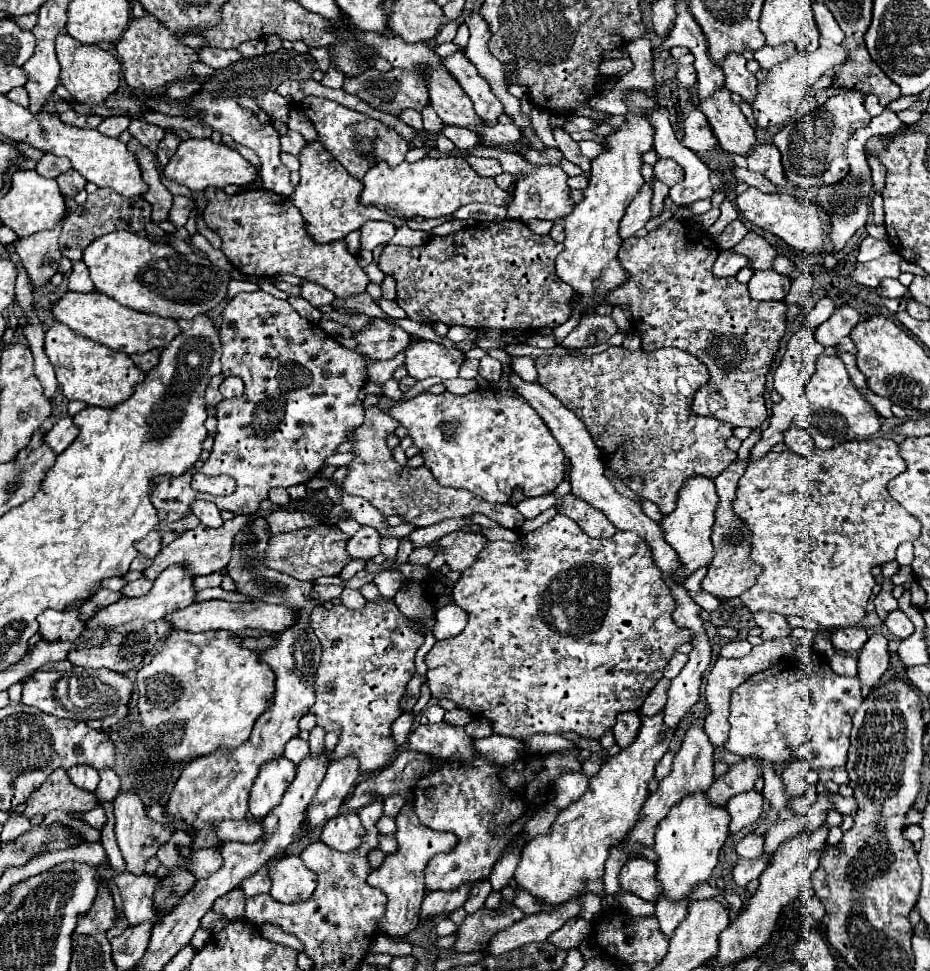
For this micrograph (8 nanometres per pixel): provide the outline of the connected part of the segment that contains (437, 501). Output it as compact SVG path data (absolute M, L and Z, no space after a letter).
M370 406L364 410L364 424L360 428L356 428L356 432L350 436L356 440L356 448L354 448L354 452L358 454L356 460L364 460L364 462L352 462L350 464L350 472L342 484L342 490L346 494L362 496L374 508L378 508L384 516L398 514L406 522L410 522L418 528L436 524L436 522L446 520L446 518L466 518L472 512L482 512L488 518L502 524L504 528L520 530L520 526L524 524L524 516L514 506L488 504L486 500L480 500L478 496L474 496L468 490L444 488L434 480L432 472L428 472L428 468L424 468L424 466L420 466L420 468L400 466L392 458L392 454L386 446L388 434L392 434L396 428L398 428L396 420L392 420L392 416L388 416L378 406Z

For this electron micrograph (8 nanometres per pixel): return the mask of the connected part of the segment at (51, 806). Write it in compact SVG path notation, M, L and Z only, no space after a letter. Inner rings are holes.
M58 768L56 772L52 772L52 776L48 776L48 780L40 788L36 788L36 792L32 792L32 796L28 796L28 800L24 802L22 816L46 816L52 810L62 810L70 816L72 812L84 814L94 806L98 806L96 794L76 788L72 780L68 780L66 770Z

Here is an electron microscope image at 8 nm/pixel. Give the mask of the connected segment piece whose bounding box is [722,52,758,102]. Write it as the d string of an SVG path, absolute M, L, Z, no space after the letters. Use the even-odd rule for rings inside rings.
M732 54L722 64L726 76L726 88L730 92L738 92L744 100L752 102L756 98L756 78L746 70L746 58L742 54Z

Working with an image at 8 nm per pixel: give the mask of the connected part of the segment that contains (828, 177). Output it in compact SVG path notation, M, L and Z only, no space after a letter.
M846 92L830 98L824 106L804 116L802 120L786 124L774 136L774 146L782 154L786 180L800 188L818 188L822 184L840 182L848 172L848 162L846 162L848 136L854 130L868 126L868 122L870 122L870 114L864 108L864 94Z

